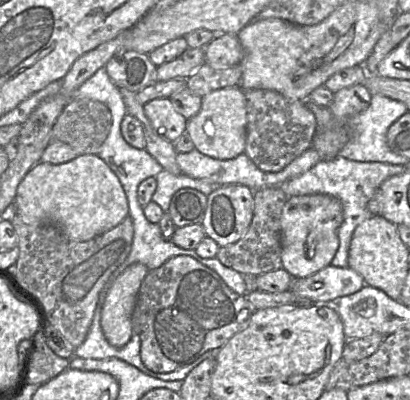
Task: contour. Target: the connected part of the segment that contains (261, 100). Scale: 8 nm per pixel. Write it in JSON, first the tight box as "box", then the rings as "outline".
{"box":[243,89,316,172],"outline":[[[247,89],[243,92],[247,109],[245,153],[260,170],[265,172],[281,171],[304,151],[312,147],[312,140],[316,131],[316,119],[306,106],[305,101],[292,100],[272,90]]]}

